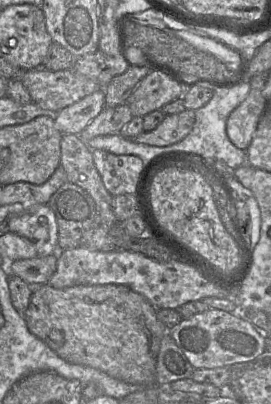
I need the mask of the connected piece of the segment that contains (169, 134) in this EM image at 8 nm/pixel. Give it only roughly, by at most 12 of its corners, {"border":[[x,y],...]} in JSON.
{"border":[[194,110],[165,115],[152,131],[130,141],[163,147],[183,140],[195,122]]}

